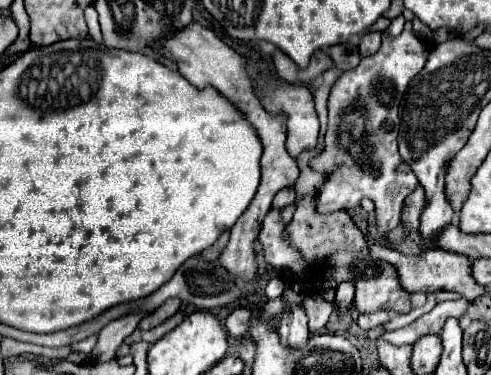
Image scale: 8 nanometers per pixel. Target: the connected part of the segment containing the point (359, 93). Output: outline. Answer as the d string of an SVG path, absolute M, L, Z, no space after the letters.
M406 23L398 37L382 33L382 47L376 55L362 57L360 65L352 71L344 71L328 97L328 131L324 137L324 149L318 153L310 167L324 173L324 183L316 195L316 209L349 211L360 205L362 197L370 197L376 203L378 231L386 235L400 223L400 209L408 193L418 187L414 171L400 159L398 153L398 105L414 75L424 67L430 47L416 39Z

